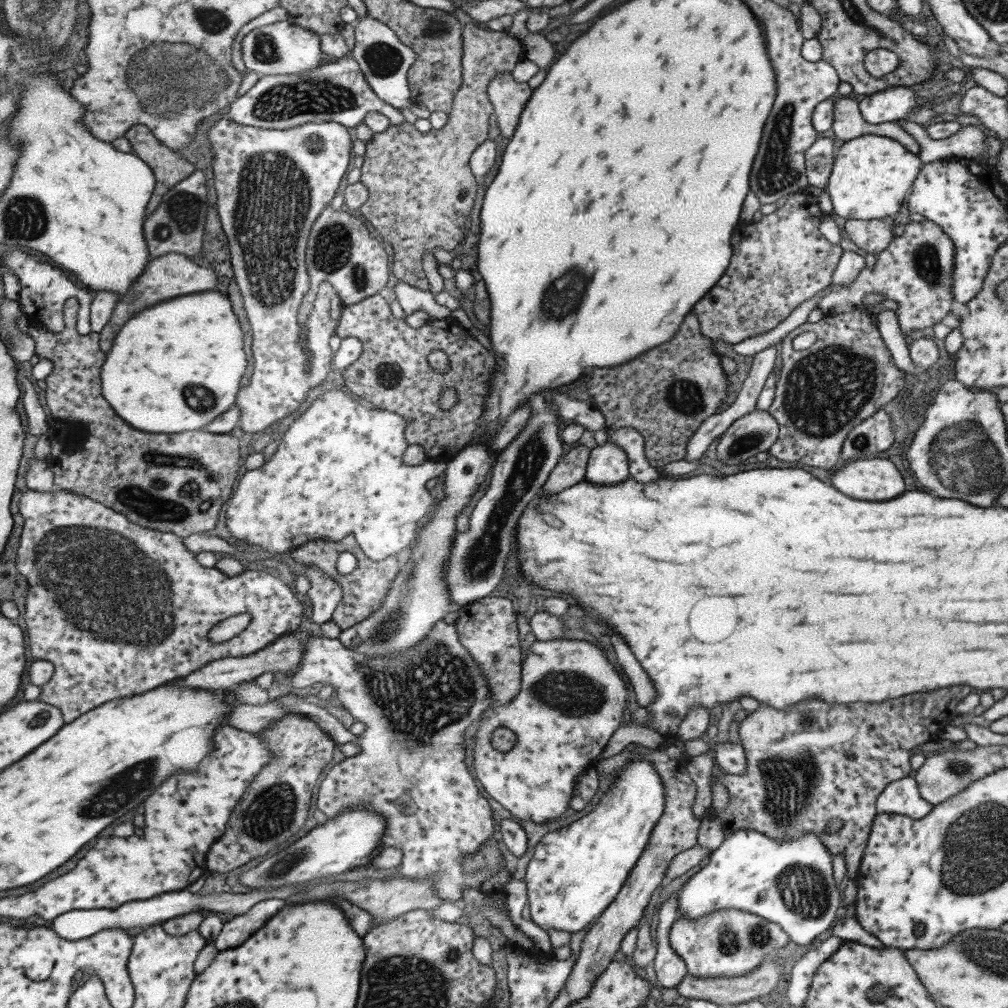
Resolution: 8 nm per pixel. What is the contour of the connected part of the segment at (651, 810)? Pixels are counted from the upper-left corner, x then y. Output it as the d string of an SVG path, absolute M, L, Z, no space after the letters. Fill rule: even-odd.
M635 756L616 774L611 787L599 798L593 810L560 829L548 831L534 846L534 855L527 864L523 878L532 922L545 931L565 930L570 934L595 922L596 917L616 897L621 885L625 884L663 809L664 786L661 777L649 761Z

